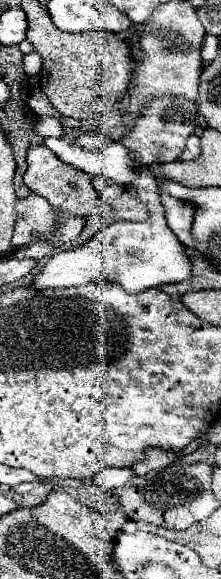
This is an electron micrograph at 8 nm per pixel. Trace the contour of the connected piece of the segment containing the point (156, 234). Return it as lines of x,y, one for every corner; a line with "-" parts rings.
150,170
150,174
142,174
142,178
138,178
134,188
140,200
148,206
150,218
136,224
116,222
112,226
98,230
86,244
54,254
46,262
46,266
36,274
32,282
34,290
72,288
106,280
120,284
130,294
136,294
152,286
184,282
192,276
190,260
186,256
184,246
178,242
178,238
174,238
174,234
170,234
170,228
166,226
166,218
162,214
162,202
158,202
158,192
154,190
154,172

